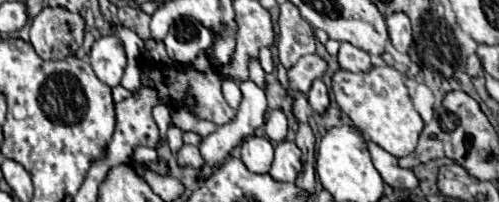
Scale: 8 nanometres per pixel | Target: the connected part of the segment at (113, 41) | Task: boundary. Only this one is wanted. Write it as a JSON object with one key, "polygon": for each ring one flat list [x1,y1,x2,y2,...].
{"polygon":[[107,35,107,37,97,39,91,47,89,57,91,57,91,67,93,67,95,75,105,85,117,87,123,77,125,65,127,65,121,39,117,35]]}

